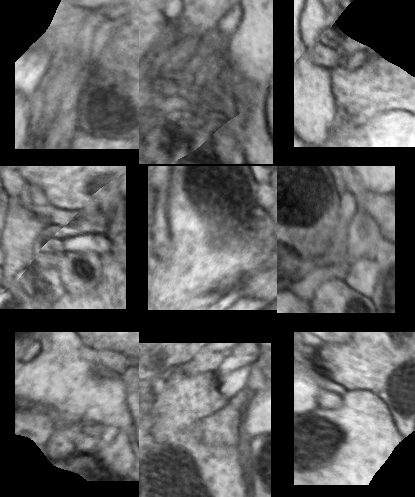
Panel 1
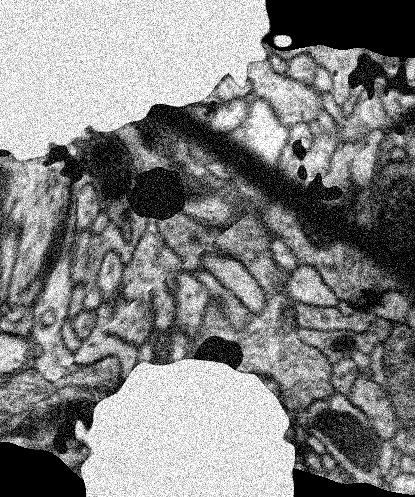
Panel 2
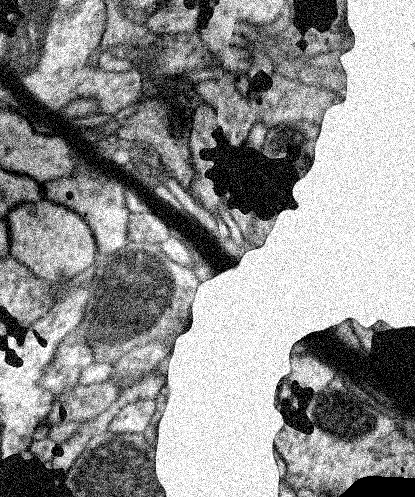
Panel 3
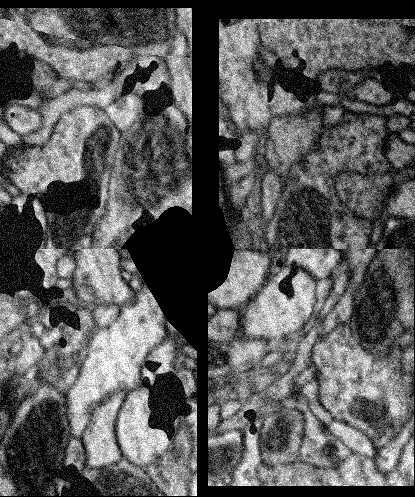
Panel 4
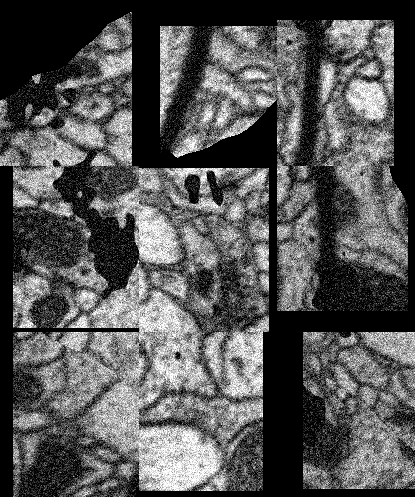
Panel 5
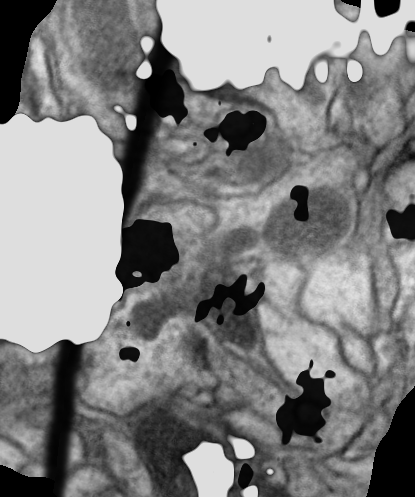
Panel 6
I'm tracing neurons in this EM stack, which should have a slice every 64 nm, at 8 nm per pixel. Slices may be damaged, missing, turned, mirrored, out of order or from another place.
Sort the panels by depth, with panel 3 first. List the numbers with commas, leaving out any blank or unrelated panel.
3, 1, 4, 5, 6, 2

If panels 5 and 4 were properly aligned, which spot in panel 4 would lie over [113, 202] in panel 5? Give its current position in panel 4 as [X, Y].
[54, 17]

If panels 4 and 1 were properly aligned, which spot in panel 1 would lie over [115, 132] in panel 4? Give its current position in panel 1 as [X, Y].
[366, 301]

